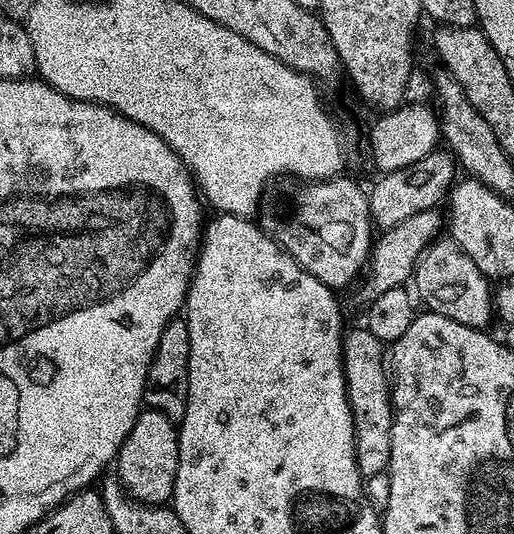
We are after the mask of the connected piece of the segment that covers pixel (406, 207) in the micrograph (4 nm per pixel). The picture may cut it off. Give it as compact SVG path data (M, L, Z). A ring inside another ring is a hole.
M434 151L418 159L415 163L401 167L400 170L391 170L383 173L372 189L367 193L367 202L371 212L371 224L376 230L382 231L389 227L397 227L409 215L417 215L417 211L434 209L451 192L452 185L457 180L457 161L450 152Z

